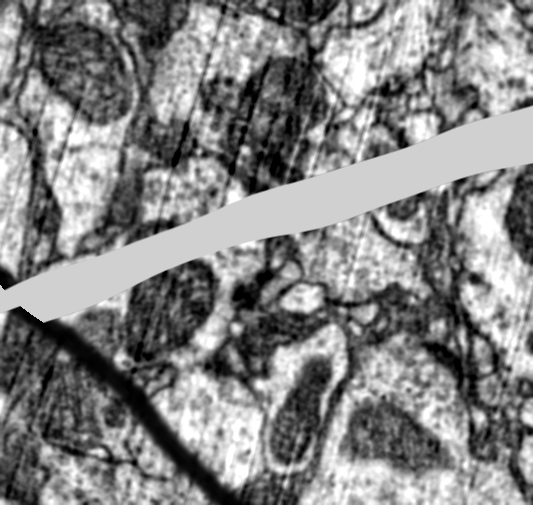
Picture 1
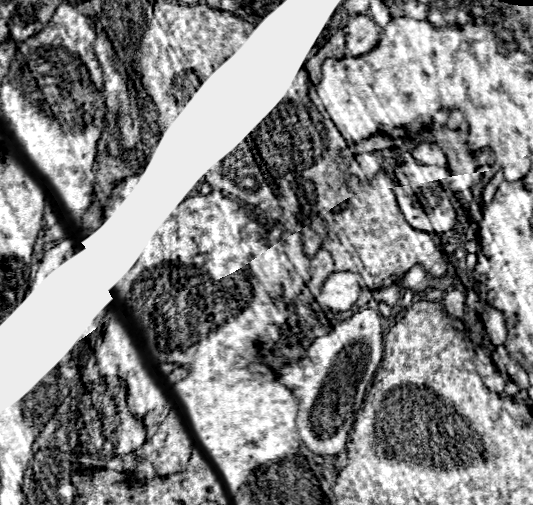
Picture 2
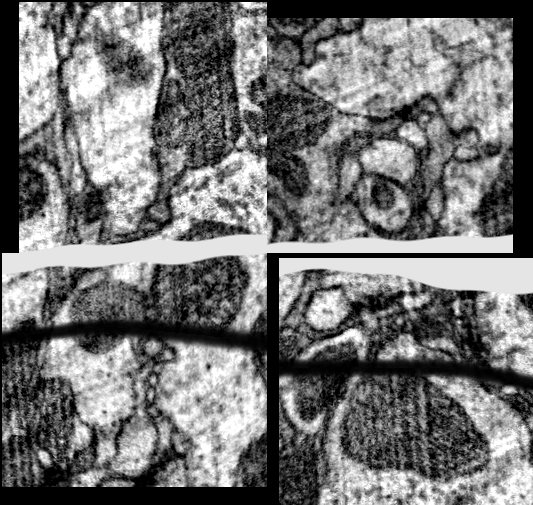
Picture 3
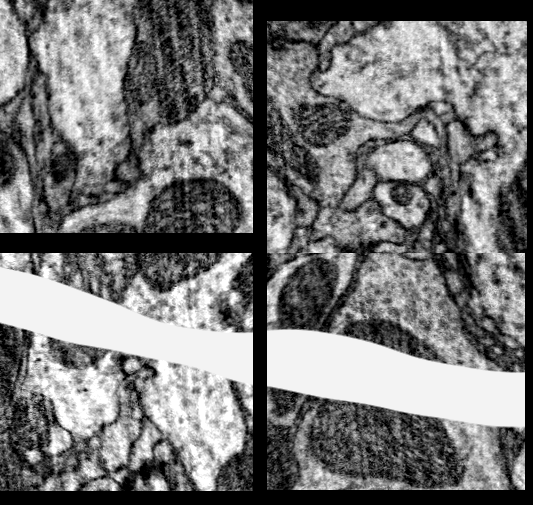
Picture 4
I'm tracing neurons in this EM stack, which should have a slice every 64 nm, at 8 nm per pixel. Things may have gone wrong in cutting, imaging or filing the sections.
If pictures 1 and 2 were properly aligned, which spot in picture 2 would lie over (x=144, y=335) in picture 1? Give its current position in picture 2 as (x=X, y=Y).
(x=166, y=331)

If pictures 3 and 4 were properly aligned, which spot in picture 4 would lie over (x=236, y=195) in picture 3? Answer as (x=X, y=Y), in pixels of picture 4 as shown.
(x=209, y=150)

